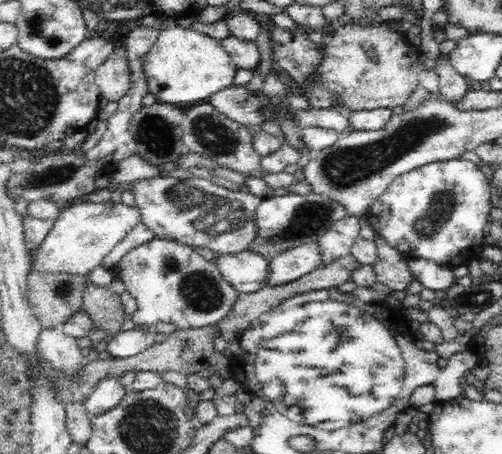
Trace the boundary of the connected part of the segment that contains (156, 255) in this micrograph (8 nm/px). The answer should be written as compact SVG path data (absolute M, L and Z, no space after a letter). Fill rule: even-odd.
M157 237L128 251L114 264L114 272L116 278L125 284L125 290L136 299L137 309L131 317L136 328L157 325L159 322L170 322L180 330L204 328L221 321L236 304L239 294L229 282L226 282L215 263L194 252L192 247Z

